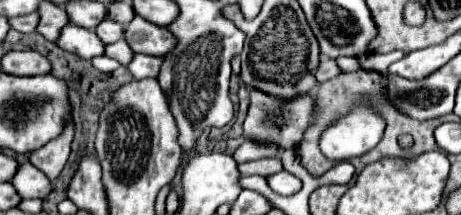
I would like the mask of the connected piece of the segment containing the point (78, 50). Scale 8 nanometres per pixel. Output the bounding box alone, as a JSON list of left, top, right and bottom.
[57,24,105,60]

